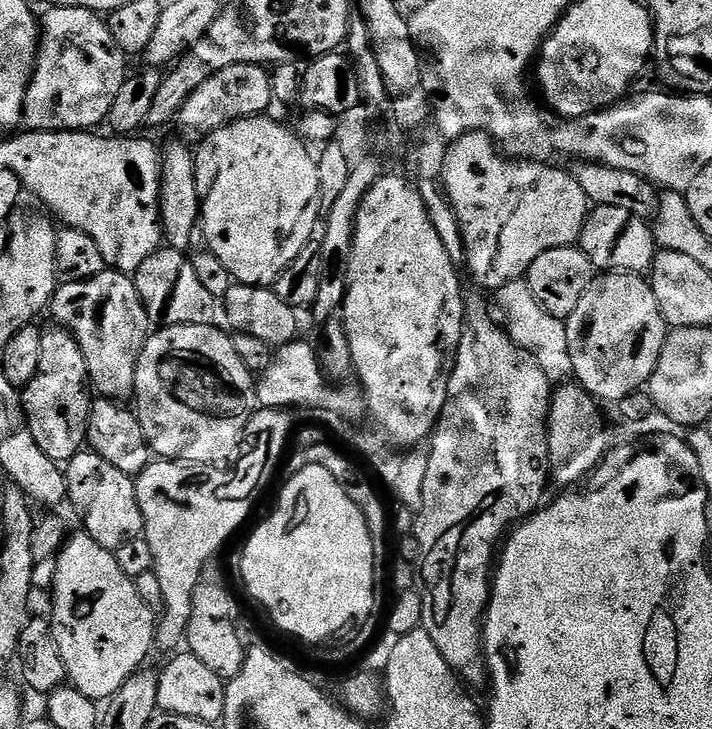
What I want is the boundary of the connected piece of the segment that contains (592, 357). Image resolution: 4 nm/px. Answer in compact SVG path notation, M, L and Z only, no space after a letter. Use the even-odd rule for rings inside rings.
M630 272L597 275L586 294L582 294L582 302L574 306L574 314L566 318L568 353L575 383L582 385L600 402L619 402L626 398L626 394L641 391L654 374L654 366L658 366L658 358L669 331L668 323L658 310L658 298L654 298L651 283L643 275Z

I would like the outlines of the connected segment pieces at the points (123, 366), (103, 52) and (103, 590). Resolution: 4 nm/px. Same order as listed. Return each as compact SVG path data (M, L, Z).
M105 270L89 280L70 282L69 284L61 283L57 287L56 293L52 295L51 312L53 318L56 319L53 321L59 327L68 329L78 342L78 346L86 358L91 387L103 399L117 402L127 401L127 396L129 399L136 391L138 358L154 328L154 321L148 317L146 306L136 289L135 279L127 272Z
M49 7L47 11L40 24L36 69L32 71L32 80L24 99L23 127L29 132L83 132L99 129L99 124L103 125L107 121L110 106L114 106L118 90L122 90L130 75L129 57L125 56L118 42L114 42L114 34L110 34L108 21L101 13L85 8Z
M83 530L77 532L77 536L69 535L65 539L64 549L56 560L56 573L50 589L52 637L66 666L67 683L86 694L86 698L107 702L132 675L141 671L143 664L140 663L147 658L148 651L153 651L158 620L146 602L138 598L136 581L122 574L113 549L98 546L98 542Z

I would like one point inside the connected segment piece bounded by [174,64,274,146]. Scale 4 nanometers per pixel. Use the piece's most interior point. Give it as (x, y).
(243, 90)

